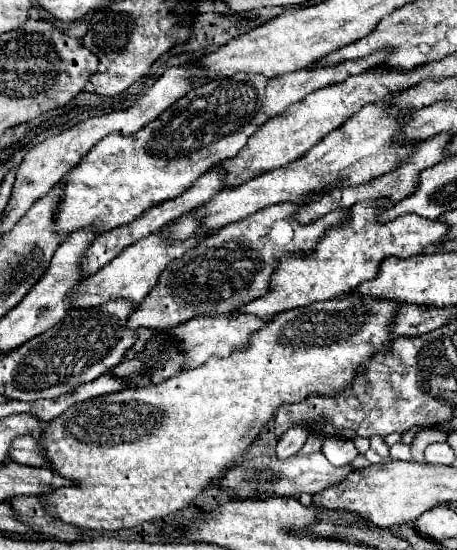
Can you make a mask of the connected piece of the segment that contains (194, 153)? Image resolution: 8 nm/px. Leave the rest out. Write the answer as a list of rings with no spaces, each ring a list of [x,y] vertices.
[[[371,54],[361,60],[343,62],[333,68],[303,68],[291,74],[283,74],[279,78],[265,80],[259,74],[237,74],[227,80],[209,80],[203,86],[187,92],[183,98],[179,98],[171,108],[167,108],[159,118],[149,122],[145,128],[131,136],[121,134],[109,134],[99,144],[95,144],[75,166],[69,170],[63,178],[63,192],[59,196],[59,204],[55,208],[55,232],[57,234],[73,234],[83,228],[93,228],[97,234],[103,234],[105,230],[113,230],[117,226],[123,226],[127,222],[133,222],[141,212],[149,210],[151,206],[165,202],[167,198],[175,198],[191,186],[199,176],[203,176],[211,166],[219,164],[221,160],[237,156],[237,152],[247,144],[251,134],[259,130],[267,120],[271,120],[275,114],[283,112],[287,106],[301,102],[307,94],[339,84],[347,80],[349,76],[361,74],[365,70],[375,68],[383,62],[387,54]]]

